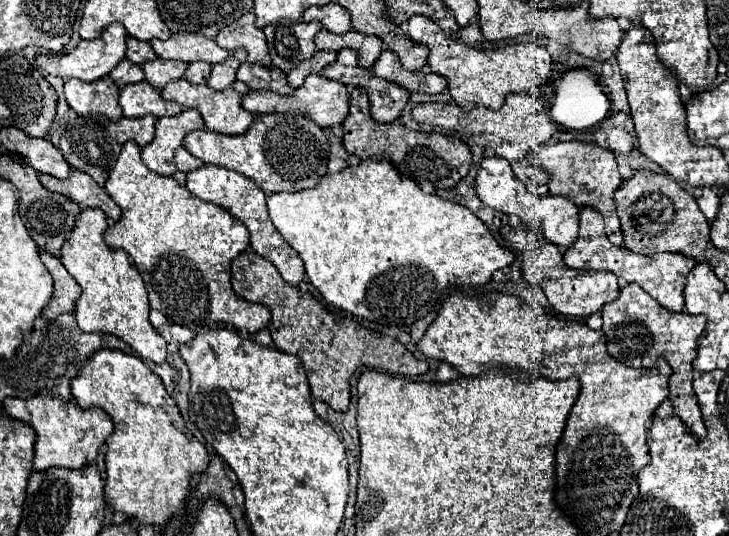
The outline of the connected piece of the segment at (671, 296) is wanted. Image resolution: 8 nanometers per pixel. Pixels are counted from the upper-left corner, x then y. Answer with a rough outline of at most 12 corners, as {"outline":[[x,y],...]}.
{"outline":[[580,208],[578,240],[564,252],[574,270],[608,270],[682,312],[696,260],[644,256],[614,246],[602,214]]}

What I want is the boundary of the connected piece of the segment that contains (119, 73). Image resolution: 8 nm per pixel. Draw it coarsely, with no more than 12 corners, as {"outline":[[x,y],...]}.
{"outline":[[130,60],[118,62],[110,78],[122,88],[142,82],[142,66]]}

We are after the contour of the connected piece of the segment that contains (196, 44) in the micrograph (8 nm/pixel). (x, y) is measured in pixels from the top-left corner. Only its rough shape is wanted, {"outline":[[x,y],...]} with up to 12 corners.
{"outline":[[204,34],[150,40],[158,58],[218,64],[228,50]]}

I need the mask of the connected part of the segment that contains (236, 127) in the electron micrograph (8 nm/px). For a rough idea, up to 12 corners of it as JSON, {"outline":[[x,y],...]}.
{"outline":[[184,78],[160,92],[196,108],[208,130],[242,134],[254,116],[242,108],[250,88],[236,80],[226,90]]}

